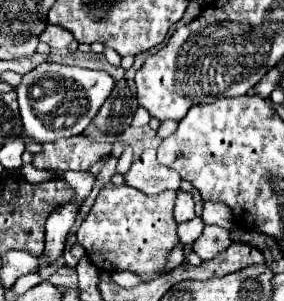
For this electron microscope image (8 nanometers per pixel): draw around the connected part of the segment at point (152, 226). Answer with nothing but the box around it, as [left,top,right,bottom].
[76,183,180,281]

